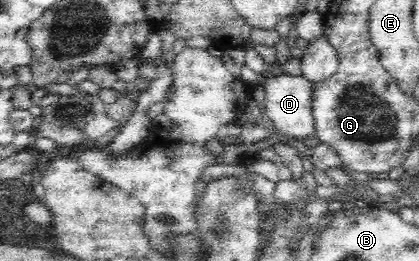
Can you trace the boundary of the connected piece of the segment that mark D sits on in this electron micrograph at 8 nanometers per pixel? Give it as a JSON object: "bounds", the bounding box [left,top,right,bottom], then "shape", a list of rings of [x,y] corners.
{"bounds":[262,74,314,138],"shape":[[[281,74],[266,78],[262,83],[265,91],[264,112],[272,121],[272,125],[284,136],[306,138],[314,131],[313,115],[311,114],[311,97],[313,84],[302,76]]]}

